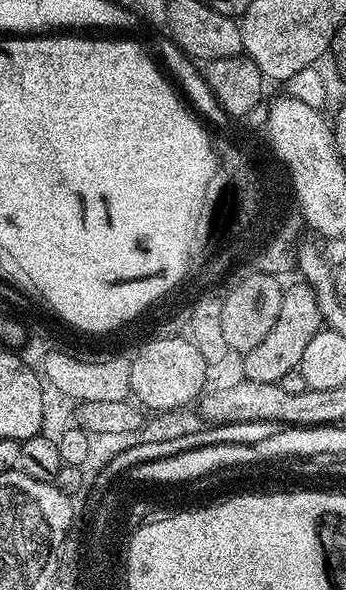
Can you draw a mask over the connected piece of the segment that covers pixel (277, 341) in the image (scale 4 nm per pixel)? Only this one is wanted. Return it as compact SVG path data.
M307 283L288 285L284 290L282 311L278 311L278 319L274 319L274 327L266 334L266 339L258 343L249 353L243 354L243 368L246 378L254 383L274 385L280 382L282 375L288 371L300 368L300 360L305 354L306 347L314 339L317 332L322 329L318 299Z

